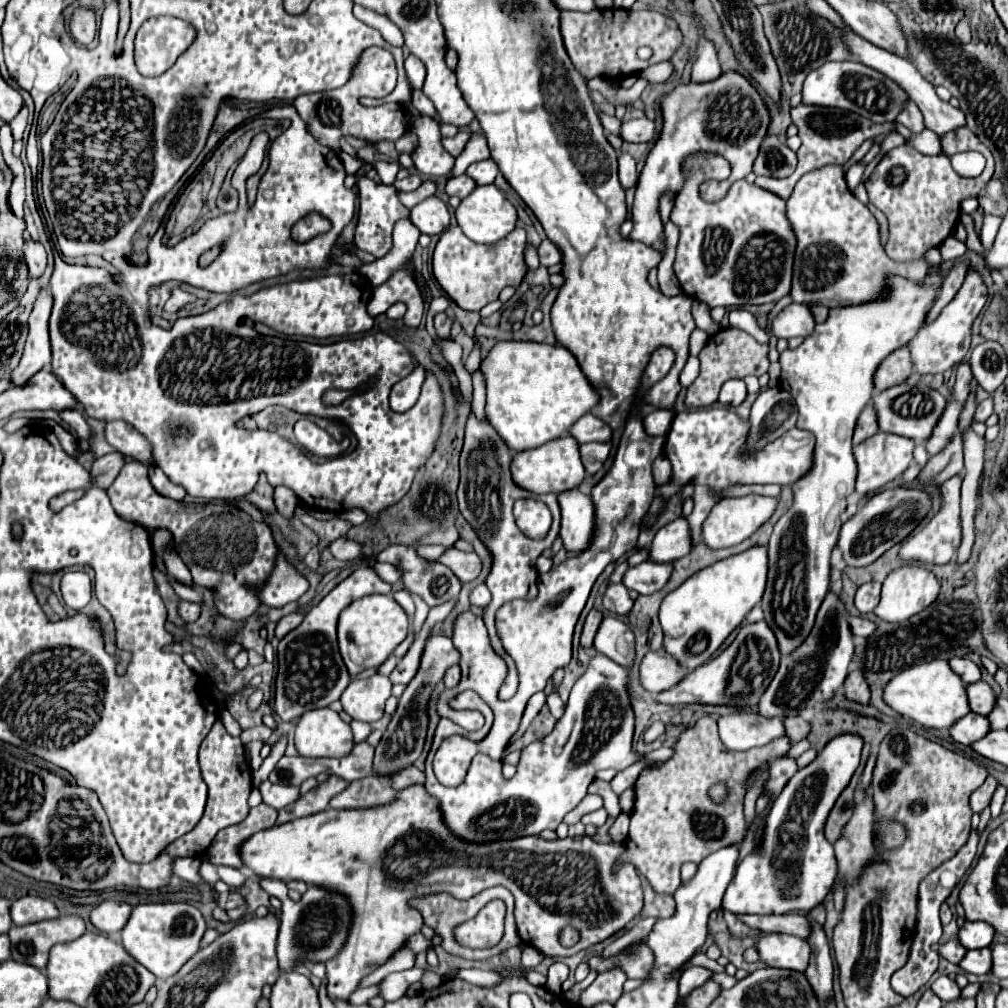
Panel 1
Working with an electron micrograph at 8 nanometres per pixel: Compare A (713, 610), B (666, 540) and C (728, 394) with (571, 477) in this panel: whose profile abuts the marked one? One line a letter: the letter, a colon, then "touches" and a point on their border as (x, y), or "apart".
A: apart
B: apart
C: apart

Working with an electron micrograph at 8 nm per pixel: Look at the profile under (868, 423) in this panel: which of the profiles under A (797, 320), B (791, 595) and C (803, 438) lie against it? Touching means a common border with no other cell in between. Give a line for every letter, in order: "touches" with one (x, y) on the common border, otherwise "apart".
A: apart
B: touches (856, 423)
C: apart

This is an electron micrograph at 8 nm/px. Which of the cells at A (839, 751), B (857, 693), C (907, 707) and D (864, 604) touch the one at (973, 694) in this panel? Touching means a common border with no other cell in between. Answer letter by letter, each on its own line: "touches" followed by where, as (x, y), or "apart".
A: apart
B: apart
C: touches (966, 698)
D: apart

